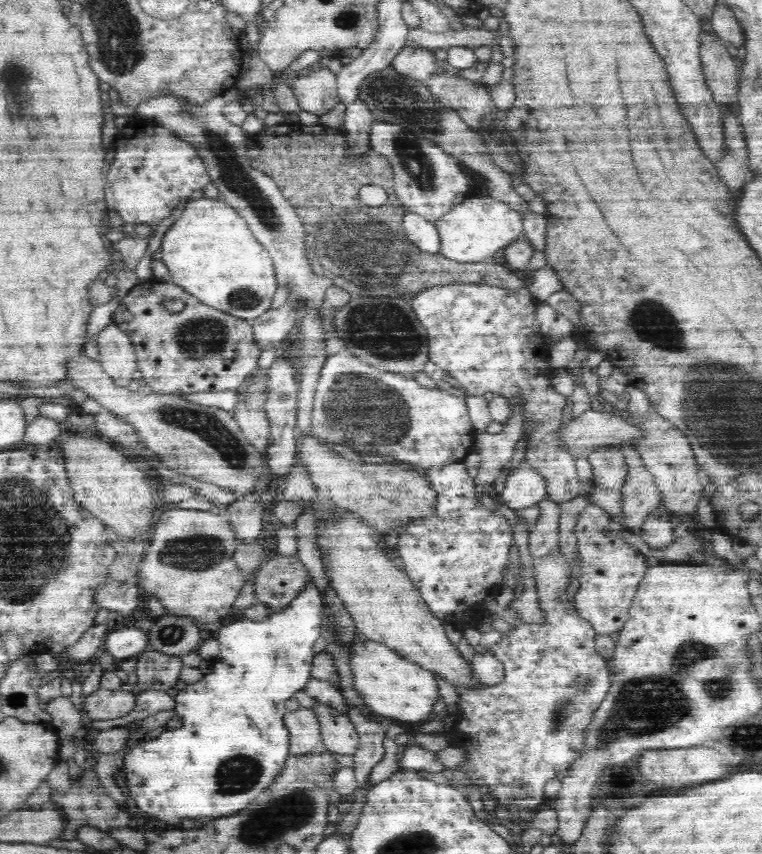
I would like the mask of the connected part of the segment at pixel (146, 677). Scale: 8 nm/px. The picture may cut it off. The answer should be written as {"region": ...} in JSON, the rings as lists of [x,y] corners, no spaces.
{"region":[[[146,648],[137,656],[136,675],[142,691],[148,691],[158,684],[168,674],[168,686],[174,686],[179,680],[180,668],[183,667],[180,658],[166,658]]]}

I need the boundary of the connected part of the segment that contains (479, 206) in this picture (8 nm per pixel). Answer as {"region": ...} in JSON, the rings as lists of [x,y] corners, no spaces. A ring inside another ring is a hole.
{"region":[[[470,196],[456,204],[441,220],[436,229],[442,240],[442,256],[456,262],[489,262],[497,250],[504,249],[510,242],[522,238],[521,216],[512,205],[493,196]]]}

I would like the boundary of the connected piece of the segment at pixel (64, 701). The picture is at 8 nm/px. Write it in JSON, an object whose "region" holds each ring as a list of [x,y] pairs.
{"region":[[[61,696],[46,702],[46,712],[53,717],[51,727],[60,739],[74,735],[84,725],[80,713],[70,698]]]}

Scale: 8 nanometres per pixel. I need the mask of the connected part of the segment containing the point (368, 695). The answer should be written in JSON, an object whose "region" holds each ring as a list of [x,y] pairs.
{"region":[[[361,639],[350,648],[354,687],[364,704],[375,716],[406,723],[422,722],[432,716],[433,706],[440,698],[434,673],[398,656],[385,644]]]}

